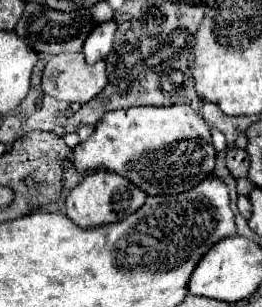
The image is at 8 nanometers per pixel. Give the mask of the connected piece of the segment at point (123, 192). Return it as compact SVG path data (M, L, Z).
M94 171L92 175L86 175L66 197L66 215L80 227L96 227L104 223L118 221L138 207L142 207L146 201L146 193L132 185L126 177L120 177L118 173L106 173L106 171Z

